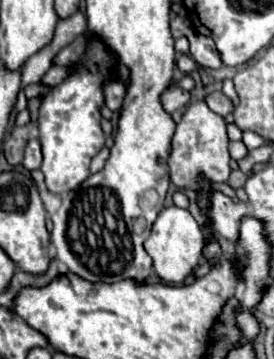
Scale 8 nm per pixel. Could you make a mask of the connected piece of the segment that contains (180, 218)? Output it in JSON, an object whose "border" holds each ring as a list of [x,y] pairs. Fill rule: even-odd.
{"border":[[[176,205],[164,207],[158,213],[158,219],[154,221],[152,233],[144,243],[148,255],[154,259],[154,271],[158,277],[168,285],[180,285],[184,279],[192,273],[192,269],[198,265],[202,247],[204,247],[204,235],[196,219],[190,215],[188,209],[180,209]]]}

